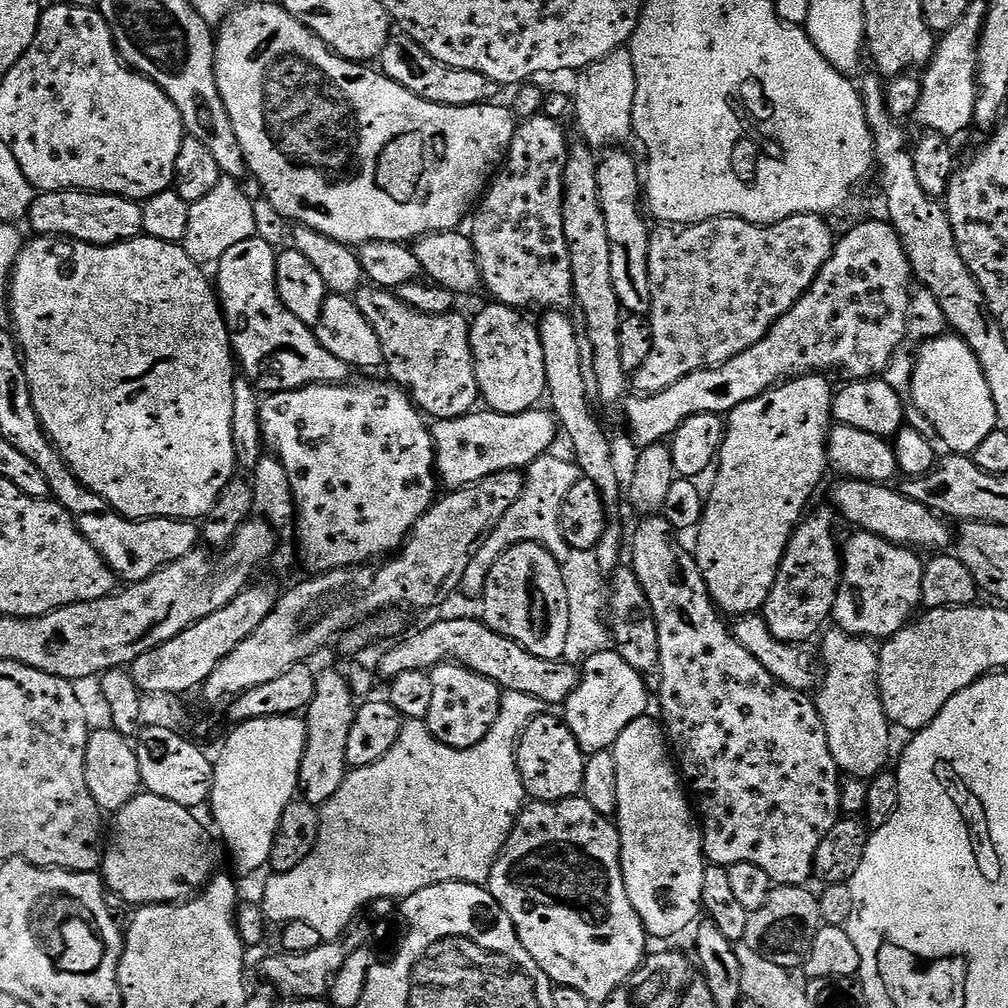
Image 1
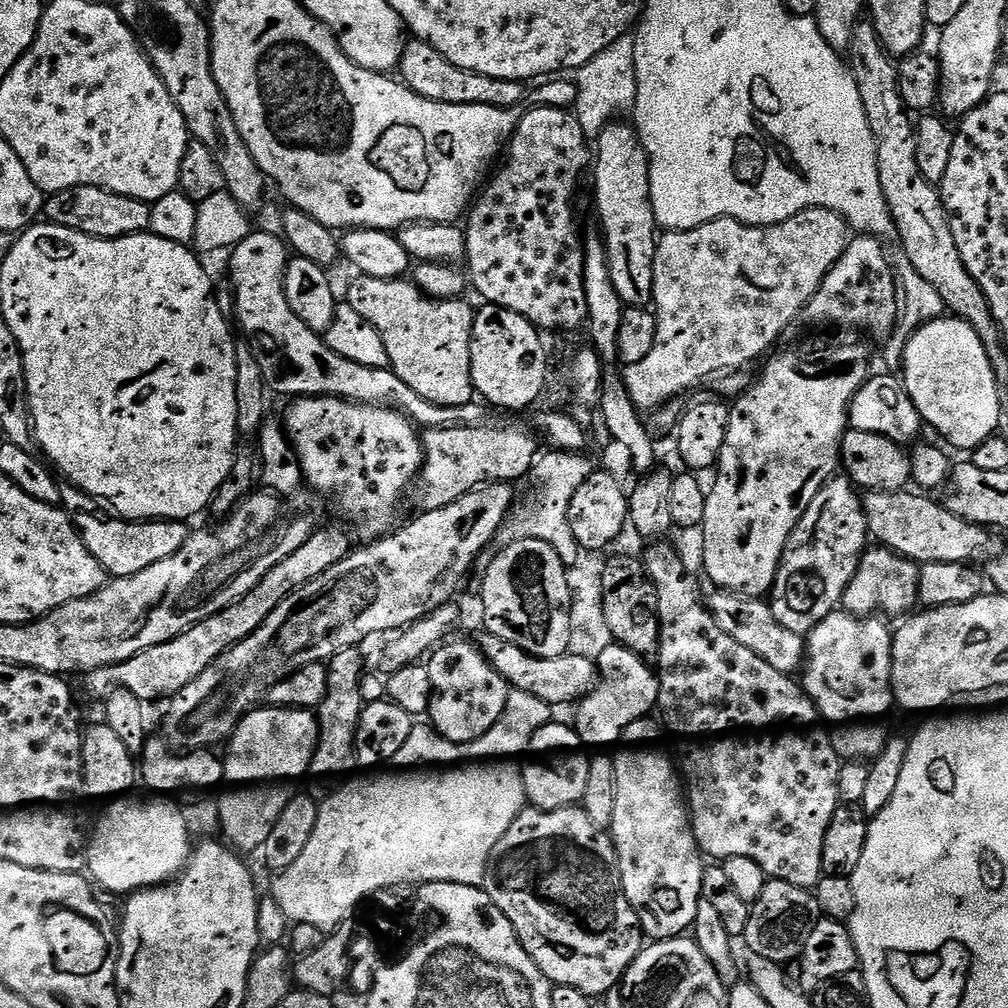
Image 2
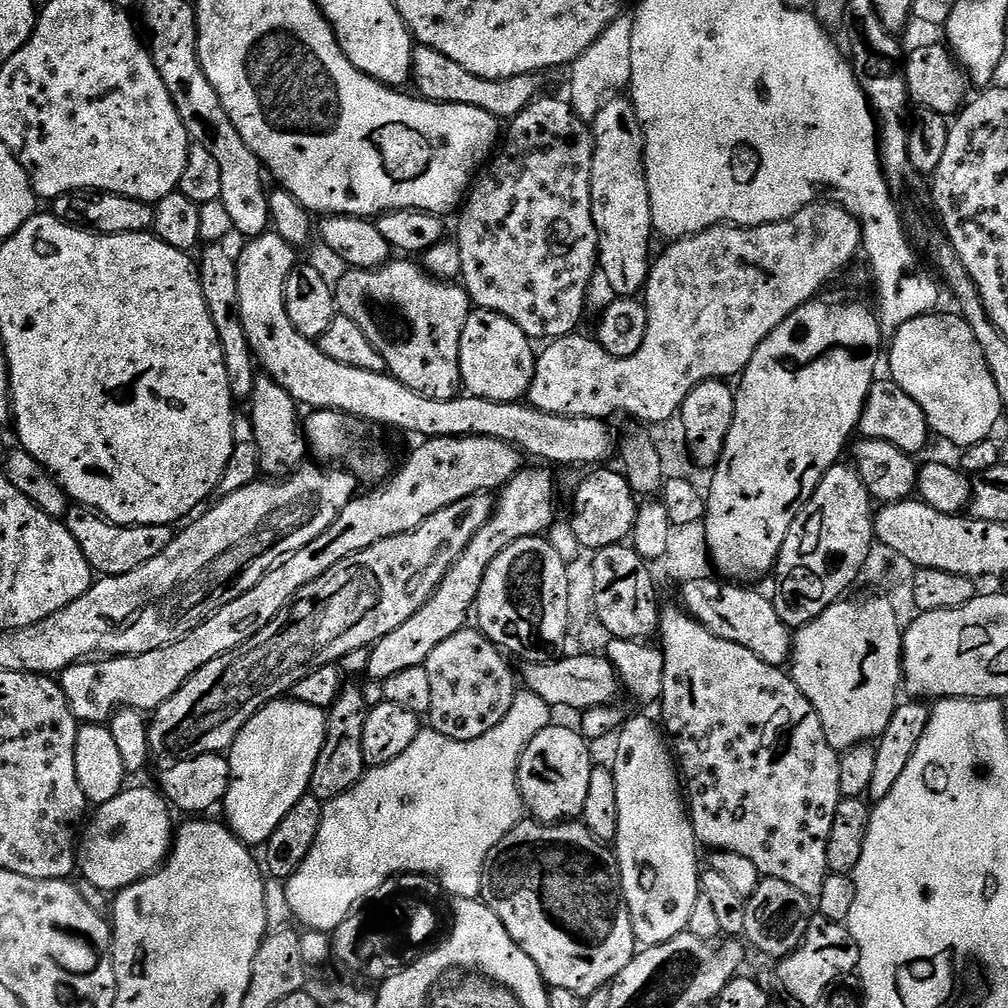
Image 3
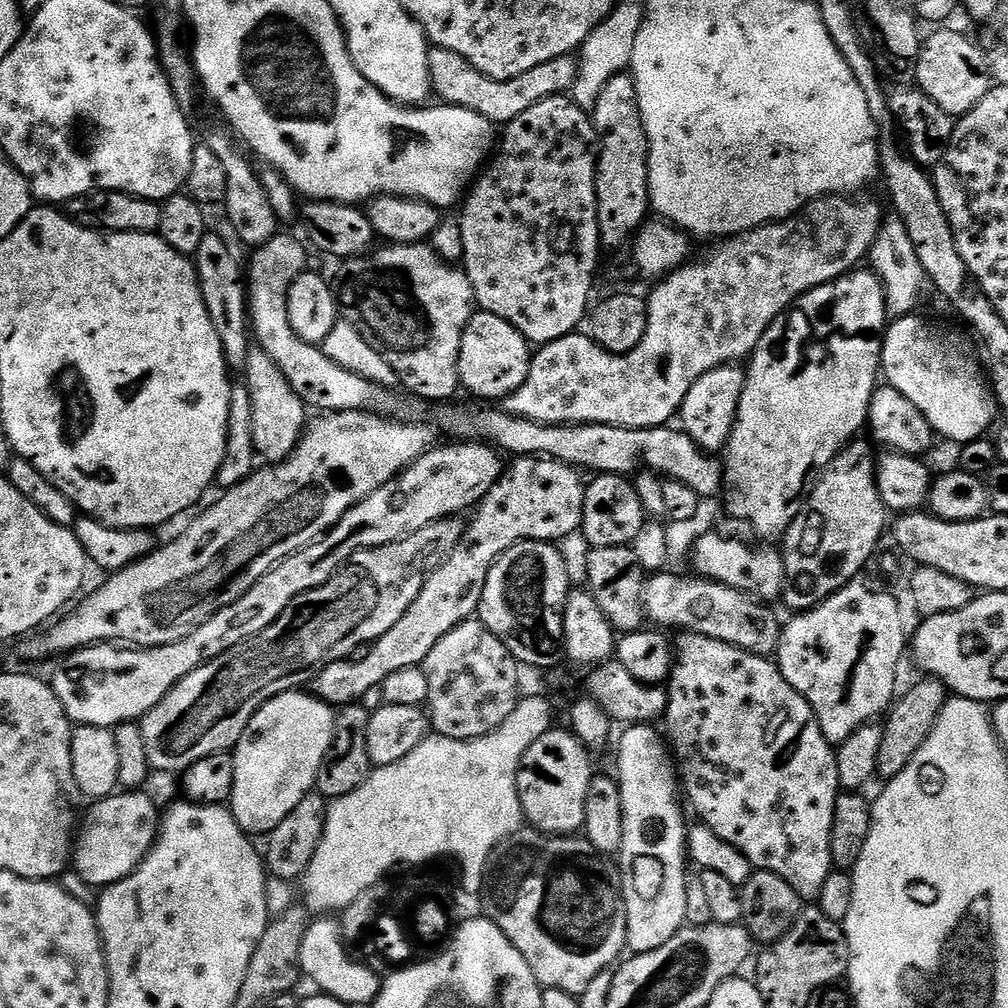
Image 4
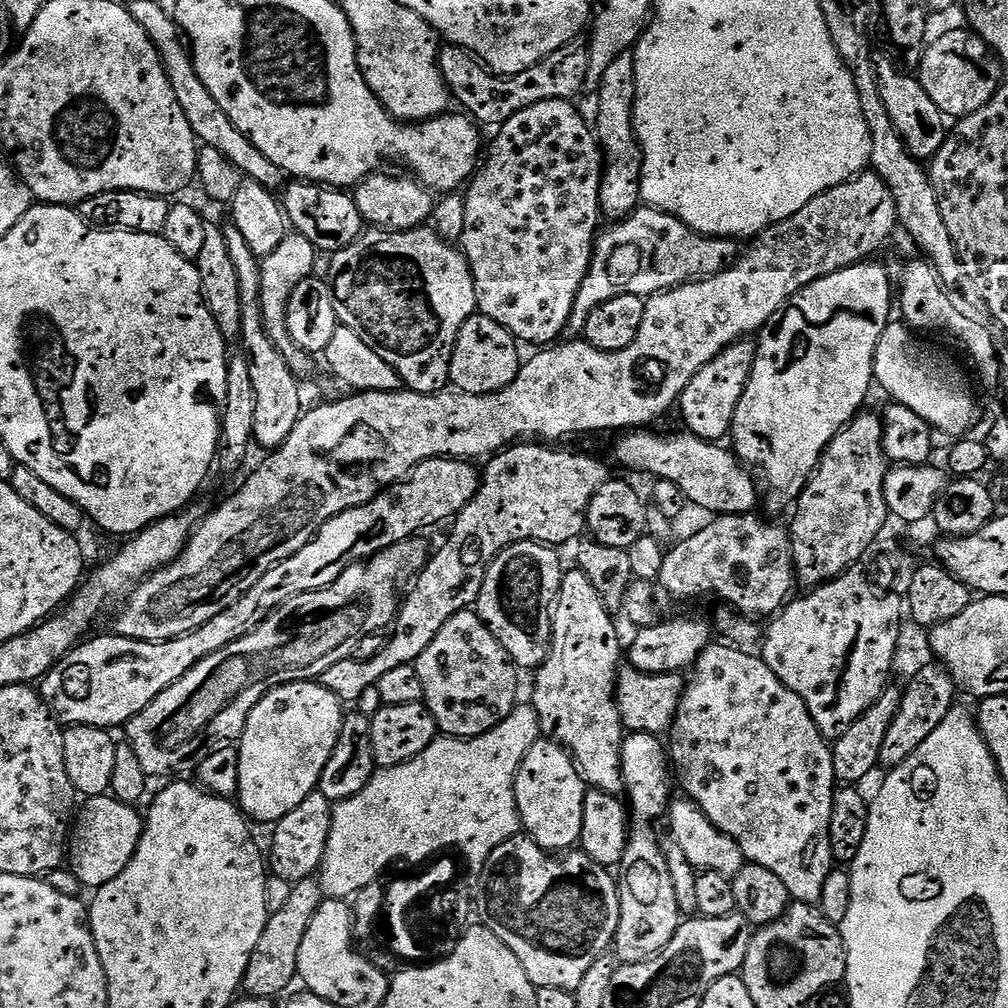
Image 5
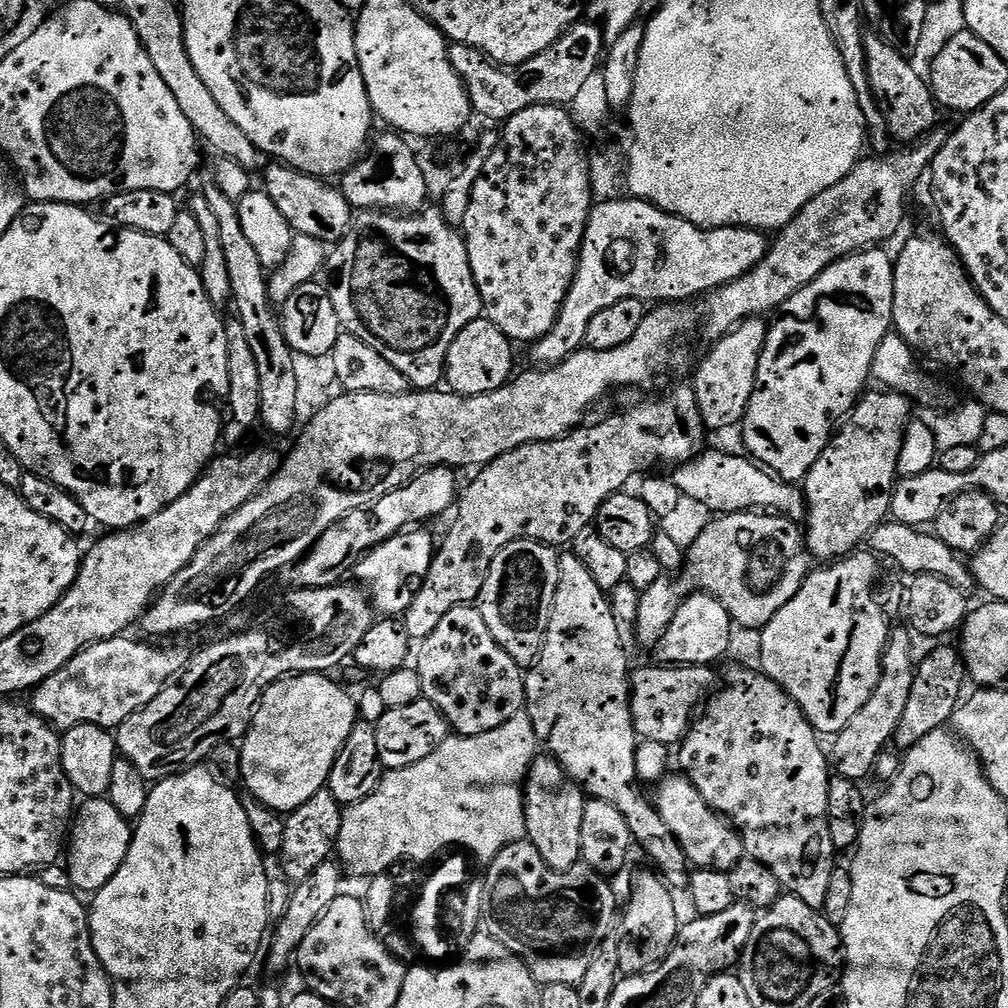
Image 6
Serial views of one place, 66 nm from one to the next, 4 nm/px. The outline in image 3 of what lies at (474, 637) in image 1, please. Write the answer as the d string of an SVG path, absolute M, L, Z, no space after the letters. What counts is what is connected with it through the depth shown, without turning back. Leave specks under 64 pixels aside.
M576 654L580 656L561 655L559 658L551 660L549 664L530 664L525 663L524 676L522 672L522 684L527 691L538 694L542 702L546 702L553 710L560 708L573 708L576 714L583 714L590 708L607 708L617 703L616 699L622 696L622 685L616 668L604 654Z

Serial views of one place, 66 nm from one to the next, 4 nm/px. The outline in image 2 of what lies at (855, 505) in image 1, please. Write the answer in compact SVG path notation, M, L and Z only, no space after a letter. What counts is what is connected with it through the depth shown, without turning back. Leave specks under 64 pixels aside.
M912 490L867 493L862 503L869 537L877 545L889 548L917 565L930 562L967 564L976 562L983 552L993 551L987 527L958 518L943 503L935 504L928 496L931 495L917 494Z

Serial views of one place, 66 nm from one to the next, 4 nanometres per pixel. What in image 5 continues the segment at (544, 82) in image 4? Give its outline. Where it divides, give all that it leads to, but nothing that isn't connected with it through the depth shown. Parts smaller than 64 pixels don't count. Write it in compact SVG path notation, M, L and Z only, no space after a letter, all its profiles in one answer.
M573 42L562 46L554 54L547 56L542 62L530 66L522 74L513 76L496 76L489 68L484 67L471 52L458 48L454 44L445 43L439 49L440 73L448 85L451 99L461 104L463 111L474 118L480 126L504 124L514 114L547 100L572 100L576 98L588 84L590 70L590 54L584 42Z

